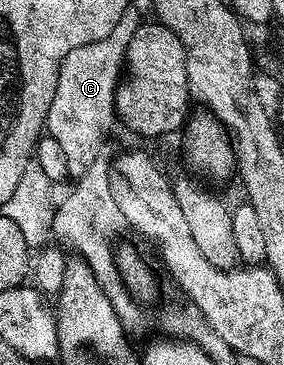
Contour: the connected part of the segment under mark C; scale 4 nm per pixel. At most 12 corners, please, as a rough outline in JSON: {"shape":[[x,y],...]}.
{"shape":[[124,47],[68,53],[46,129],[76,181],[116,120]]}

